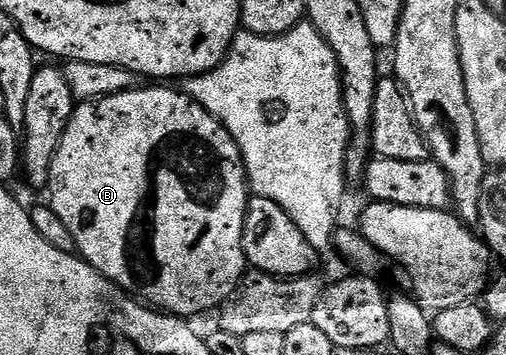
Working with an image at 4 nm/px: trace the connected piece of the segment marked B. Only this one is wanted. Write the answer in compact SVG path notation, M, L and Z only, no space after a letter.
M137 86L126 92L119 92L113 96L105 96L96 102L80 102L72 109L72 117L66 126L66 134L62 134L62 142L58 146L58 154L54 154L54 166L50 170L50 182L46 189L47 195L52 195L50 207L62 223L74 234L76 252L91 268L97 268L111 284L128 293L129 296L151 306L161 312L167 312L181 318L193 318L203 312L219 309L226 298L239 286L246 272L242 234L244 233L244 219L250 199L250 185L248 176L244 172L244 162L240 159L240 151L234 138L198 102L194 102L179 87L156 86L160 88L143 88Z

